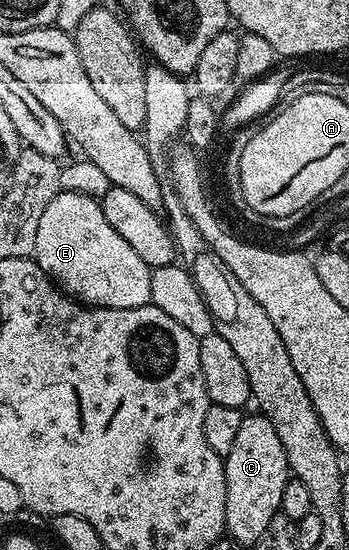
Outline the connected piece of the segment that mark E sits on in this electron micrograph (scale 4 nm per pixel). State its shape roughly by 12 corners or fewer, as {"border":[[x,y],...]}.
{"border":[[61,191],[36,228],[35,262],[103,310],[150,302],[151,267]]}

